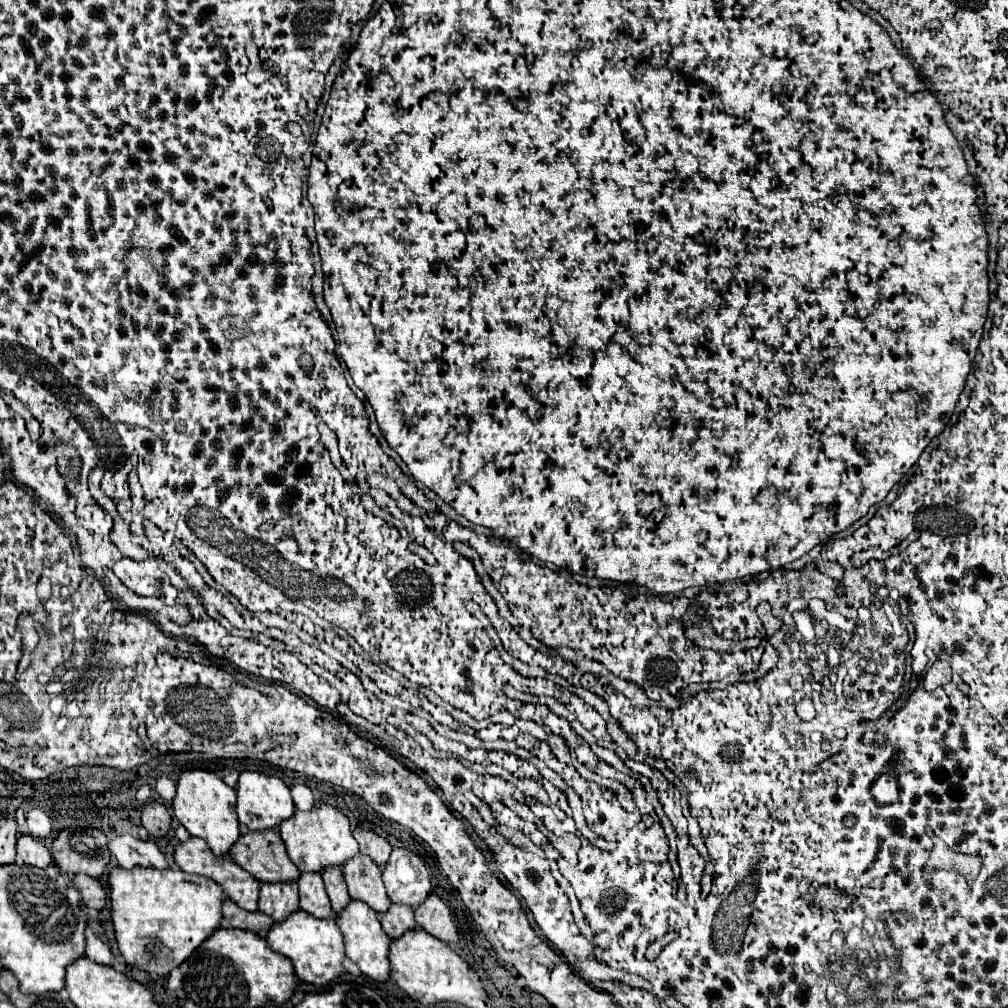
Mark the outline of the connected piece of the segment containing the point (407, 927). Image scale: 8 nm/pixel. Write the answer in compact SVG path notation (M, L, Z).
M391 905L387 913L381 915L381 925L385 929L385 933L391 937L391 939L399 939L401 935L405 935L407 931L413 931L417 929L417 923L415 923L415 915L413 915L413 909L407 907L407 905Z

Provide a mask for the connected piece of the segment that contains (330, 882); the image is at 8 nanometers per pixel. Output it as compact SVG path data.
M327 869L327 875L323 875L323 881L325 881L327 893L329 893L333 911L341 913L351 901L349 893L347 893L347 883L343 879L343 871L341 869Z

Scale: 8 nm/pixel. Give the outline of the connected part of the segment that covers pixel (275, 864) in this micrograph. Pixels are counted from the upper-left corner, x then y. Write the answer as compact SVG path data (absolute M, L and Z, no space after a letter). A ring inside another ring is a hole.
M273 829L269 833L247 833L231 849L231 859L261 883L299 881L299 869L287 857L285 845Z

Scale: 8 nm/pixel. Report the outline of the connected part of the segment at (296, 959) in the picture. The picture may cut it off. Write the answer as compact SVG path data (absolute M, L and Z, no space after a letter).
M297 911L287 921L275 923L267 933L267 943L275 953L281 953L293 961L295 973L301 981L311 983L315 987L325 987L345 975L343 959L345 959L345 945L343 933L337 927L335 917L329 919L315 919L309 913Z

